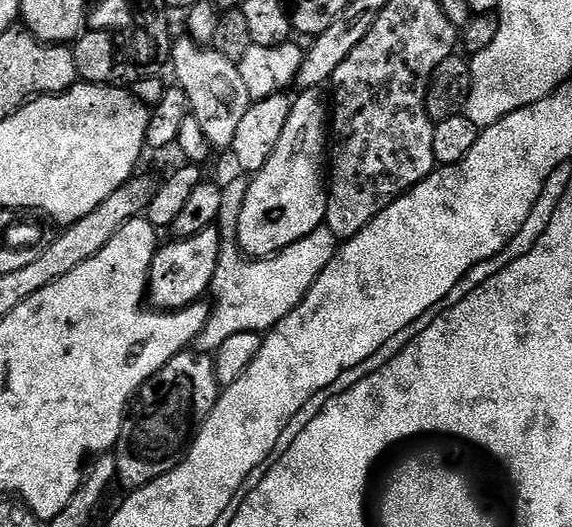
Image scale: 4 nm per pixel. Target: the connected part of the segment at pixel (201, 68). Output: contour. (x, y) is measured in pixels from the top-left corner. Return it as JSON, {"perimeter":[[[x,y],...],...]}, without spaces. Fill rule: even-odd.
{"perimeter":[[[189,38],[181,39],[182,40],[176,41],[175,44],[172,44],[172,52],[174,48],[174,76],[176,79],[178,79],[175,80],[177,87],[180,87],[184,90],[184,94],[186,95],[186,97],[188,98],[188,102],[190,103],[190,112],[200,122],[200,126],[204,126],[204,134],[210,139],[211,145],[213,145],[215,149],[233,149],[234,139],[236,138],[236,130],[239,129],[240,122],[244,122],[244,114],[248,114],[248,110],[250,109],[252,103],[250,95],[248,94],[248,86],[244,86],[244,78],[240,78],[240,70],[238,69],[237,64],[228,62],[228,58],[224,58],[224,54],[220,54],[219,52],[214,51],[213,47],[197,44],[195,40]]]}

